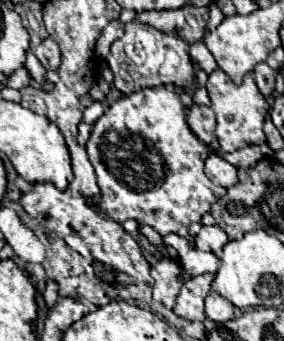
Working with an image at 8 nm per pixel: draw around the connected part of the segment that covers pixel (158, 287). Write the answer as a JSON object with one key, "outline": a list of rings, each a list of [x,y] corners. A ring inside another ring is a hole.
{"outline":[[[162,257],[152,265],[150,275],[154,279],[154,287],[152,287],[154,301],[160,301],[168,309],[172,309],[180,287],[188,279],[188,273],[182,269],[182,265],[176,259]]]}

